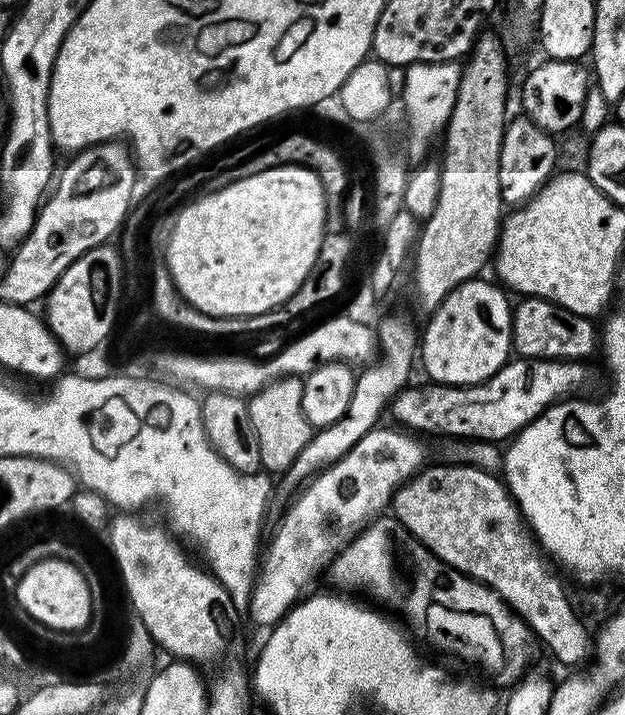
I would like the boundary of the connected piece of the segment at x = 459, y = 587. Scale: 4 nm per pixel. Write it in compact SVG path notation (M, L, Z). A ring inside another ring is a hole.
M395 518L382 519L372 520L332 560L332 580L342 591L357 592L362 599L381 604L376 605L381 609L392 614L399 613L412 626L423 620L434 602L439 602L467 613L484 612L484 616L492 616L492 624L496 624L496 628L520 628L521 618L493 588L442 563L429 548L409 536Z

